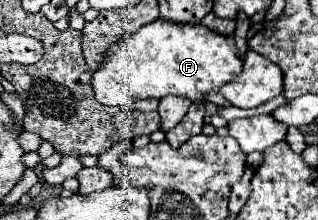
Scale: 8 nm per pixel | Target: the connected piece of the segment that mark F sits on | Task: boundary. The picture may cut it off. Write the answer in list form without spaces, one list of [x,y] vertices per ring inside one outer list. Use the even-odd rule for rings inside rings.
[[[163,18],[139,28],[137,32],[125,34],[123,40],[111,46],[105,62],[93,76],[93,92],[101,104],[107,106],[123,106],[127,100],[135,100],[137,96],[183,96],[191,102],[205,102],[207,92],[217,92],[223,84],[231,82],[231,78],[239,76],[243,70],[243,60],[237,54],[237,46],[233,38],[223,38],[219,34],[211,34],[203,24],[179,26],[171,24]]]

